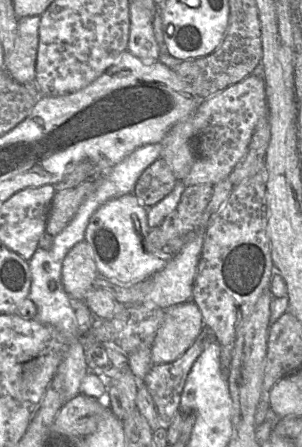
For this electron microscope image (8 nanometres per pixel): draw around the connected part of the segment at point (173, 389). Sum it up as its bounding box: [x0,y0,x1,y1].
[141,327,215,425]

